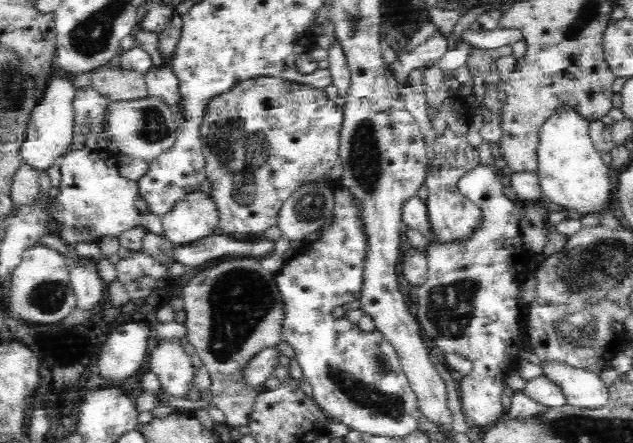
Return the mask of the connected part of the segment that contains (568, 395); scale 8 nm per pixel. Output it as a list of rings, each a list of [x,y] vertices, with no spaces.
[[[549,360],[540,366],[543,371],[541,376],[561,388],[567,404],[594,411],[607,403],[608,387],[599,374],[585,368],[573,367],[564,361]]]

